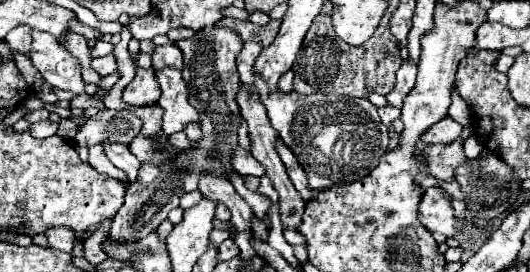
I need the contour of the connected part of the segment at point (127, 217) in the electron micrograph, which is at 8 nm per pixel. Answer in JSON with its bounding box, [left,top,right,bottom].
[110,27,242,244]

